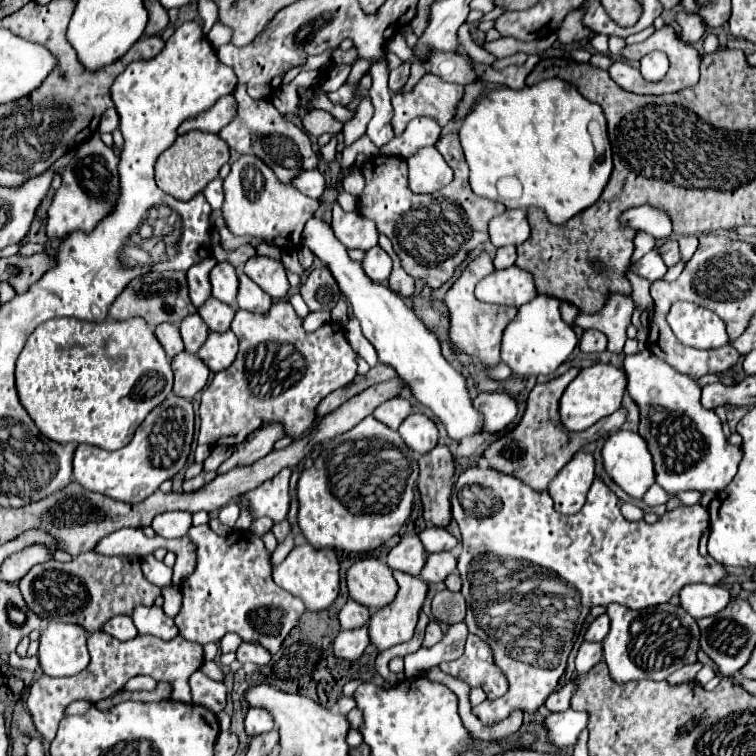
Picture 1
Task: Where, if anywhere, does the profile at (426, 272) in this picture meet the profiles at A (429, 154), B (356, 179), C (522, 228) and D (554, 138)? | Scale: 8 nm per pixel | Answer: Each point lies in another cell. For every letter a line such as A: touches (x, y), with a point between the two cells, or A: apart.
A: touches (435, 191)
B: touches (364, 181)
C: touches (490, 221)
D: touches (468, 176)

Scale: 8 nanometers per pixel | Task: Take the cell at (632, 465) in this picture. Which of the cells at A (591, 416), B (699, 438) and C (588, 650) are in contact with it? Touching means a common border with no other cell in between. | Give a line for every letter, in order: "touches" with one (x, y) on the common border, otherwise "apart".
A: apart
B: touches (650, 454)
C: apart

